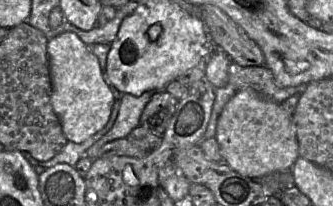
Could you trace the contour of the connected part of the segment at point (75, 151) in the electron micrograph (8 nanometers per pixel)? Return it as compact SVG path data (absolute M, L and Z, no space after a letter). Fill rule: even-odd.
M102 72L102 77L106 84L109 86L114 96L114 104L107 124L101 130L99 130L97 133L95 133L93 136L91 136L89 139L81 144L68 141L61 152L47 161L38 161L33 158L28 152L20 151L33 167L40 166L43 168L50 168L62 163L69 164L70 166L75 167L80 158L87 157L86 151L113 127L118 116L123 93L117 90L115 86L110 82L107 72Z

